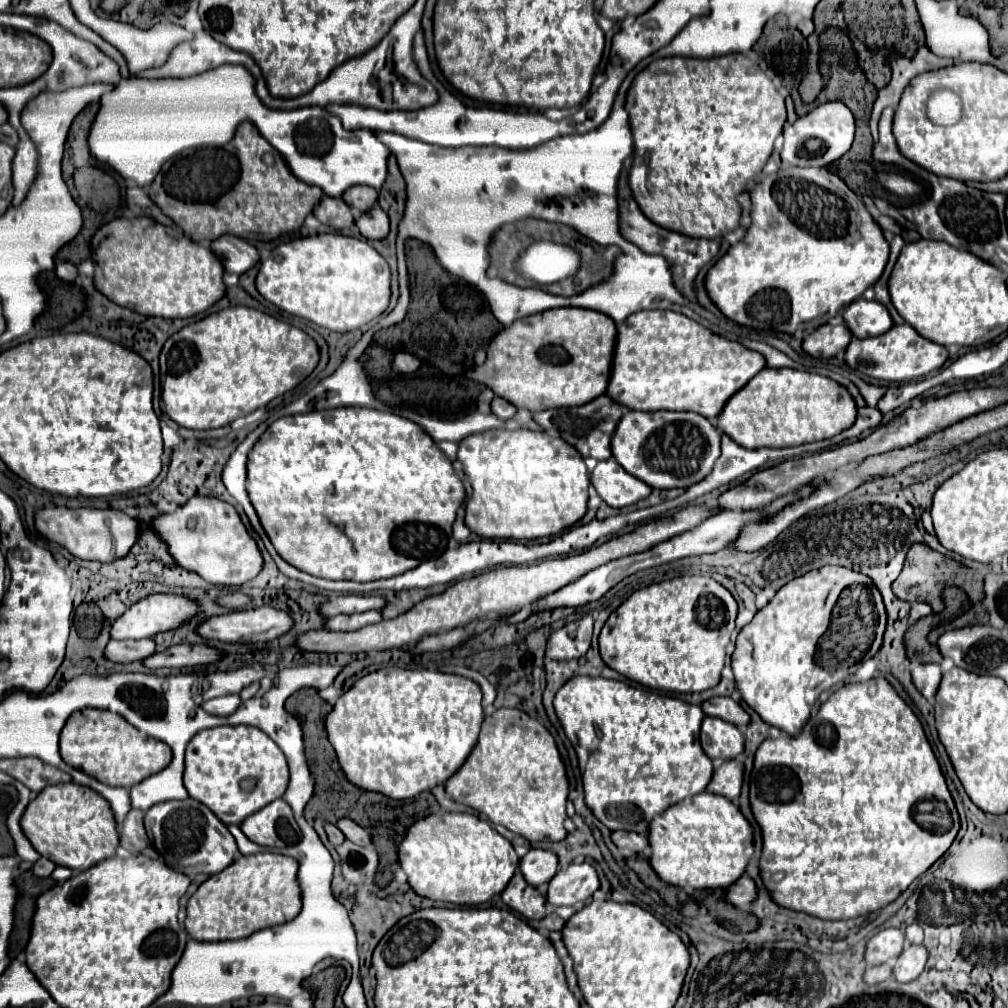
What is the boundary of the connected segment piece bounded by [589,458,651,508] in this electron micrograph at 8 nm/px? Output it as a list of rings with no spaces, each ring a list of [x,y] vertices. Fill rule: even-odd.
[[[613,458],[599,462],[591,472],[589,482],[611,508],[631,506],[651,494],[651,488],[645,486],[645,482],[625,474],[625,470],[621,470]]]

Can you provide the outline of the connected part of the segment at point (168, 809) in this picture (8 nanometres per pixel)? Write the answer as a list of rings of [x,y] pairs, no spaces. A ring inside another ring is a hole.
[[[193,798],[169,800],[151,806],[145,812],[145,830],[163,862],[171,870],[187,876],[217,874],[225,870],[237,856],[237,844],[227,826],[211,810],[207,810],[207,806]]]

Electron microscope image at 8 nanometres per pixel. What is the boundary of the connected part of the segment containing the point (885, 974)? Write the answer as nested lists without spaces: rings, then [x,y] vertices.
[[[885,964],[885,966],[871,966],[865,972],[865,982],[867,984],[879,984],[879,982],[885,982],[887,978],[891,978],[891,974],[893,974],[893,970],[891,970],[889,964]]]

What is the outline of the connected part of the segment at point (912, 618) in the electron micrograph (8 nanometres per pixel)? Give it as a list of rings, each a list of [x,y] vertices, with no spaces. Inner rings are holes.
[[[913,602],[913,604],[911,604],[911,612],[909,612],[909,622],[913,624],[913,622],[917,622],[919,618],[923,618],[923,616],[927,616],[927,614],[931,614],[929,604],[923,604],[923,602]]]

